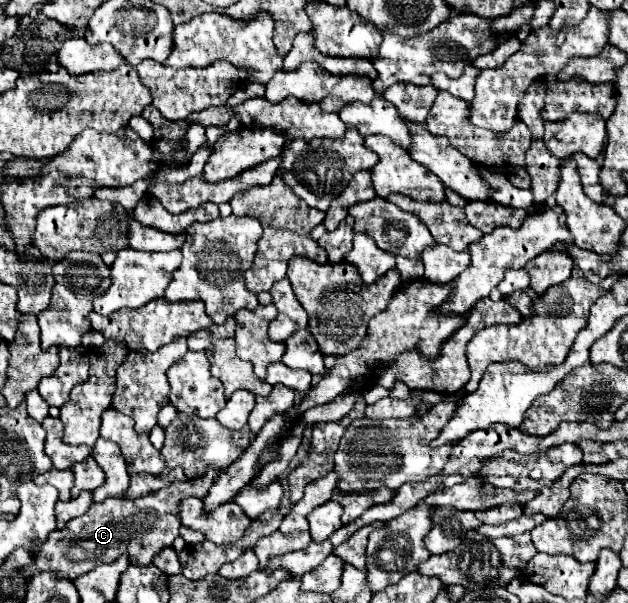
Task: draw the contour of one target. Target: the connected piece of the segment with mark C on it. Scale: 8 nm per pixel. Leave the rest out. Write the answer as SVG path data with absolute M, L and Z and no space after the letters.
M204 472L204 476L196 476L184 482L172 482L158 490L158 494L148 494L136 500L126 498L108 498L100 504L92 504L90 512L84 516L70 520L66 528L52 532L40 548L40 556L32 558L32 568L24 568L24 580L34 576L36 572L54 572L60 578L74 580L80 574L90 572L98 564L114 562L124 552L129 553L130 564L148 565L152 556L162 548L172 546L174 538L180 530L180 518L176 516L176 504L188 496L204 498L220 472Z

